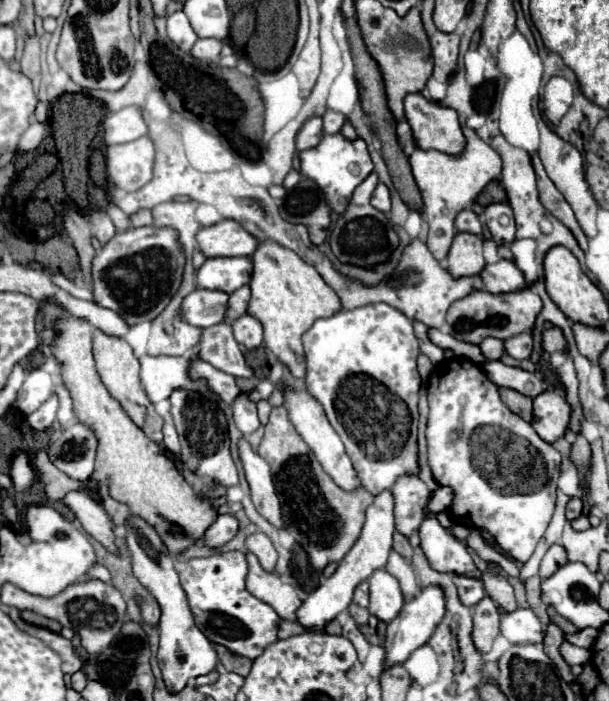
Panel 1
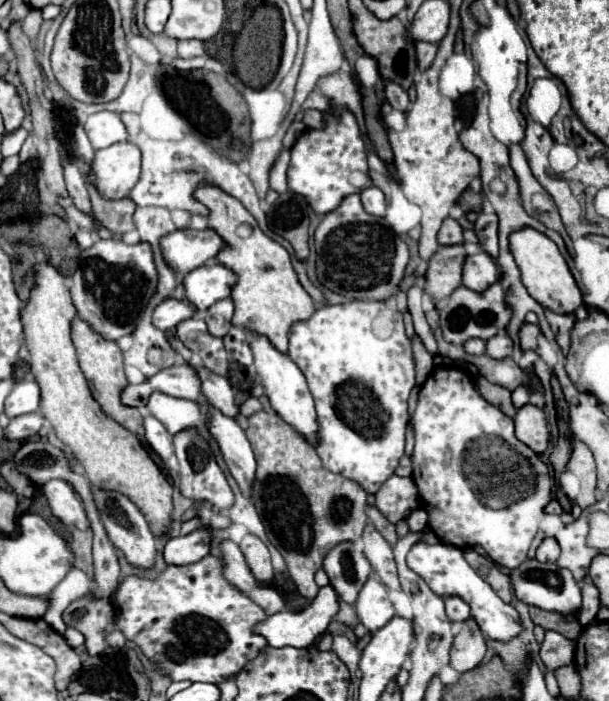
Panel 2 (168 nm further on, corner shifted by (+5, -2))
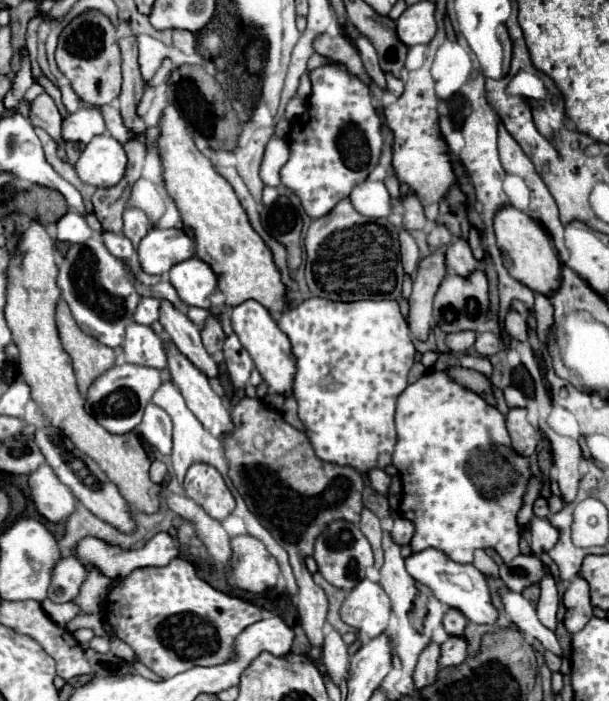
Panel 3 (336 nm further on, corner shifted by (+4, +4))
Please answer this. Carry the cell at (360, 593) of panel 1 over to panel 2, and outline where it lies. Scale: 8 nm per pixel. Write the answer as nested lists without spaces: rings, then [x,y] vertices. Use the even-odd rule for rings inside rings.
[[[339,543],[327,553],[323,569],[327,571],[329,581],[339,597],[353,605],[363,583],[367,581],[371,565],[367,557],[355,549],[353,543]]]

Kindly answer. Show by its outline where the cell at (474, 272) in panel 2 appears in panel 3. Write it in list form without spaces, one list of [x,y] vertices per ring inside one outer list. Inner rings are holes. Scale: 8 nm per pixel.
[[[454,239],[448,245],[444,253],[444,261],[446,261],[446,269],[454,271],[460,277],[468,277],[478,267],[478,261],[472,257],[470,247],[464,239]]]

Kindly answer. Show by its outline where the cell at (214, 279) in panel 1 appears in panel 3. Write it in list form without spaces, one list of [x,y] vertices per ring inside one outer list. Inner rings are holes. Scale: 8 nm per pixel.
[[[190,257],[188,261],[176,263],[170,269],[170,283],[174,285],[182,303],[210,309],[208,295],[216,289],[216,275],[202,259]]]

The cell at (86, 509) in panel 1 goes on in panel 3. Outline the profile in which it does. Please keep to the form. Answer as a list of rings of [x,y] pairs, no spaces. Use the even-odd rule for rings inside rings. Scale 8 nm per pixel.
[[[44,463],[36,473],[30,473],[28,477],[30,495],[36,505],[36,511],[52,521],[64,521],[74,513],[74,495],[72,491],[60,483],[56,473]]]

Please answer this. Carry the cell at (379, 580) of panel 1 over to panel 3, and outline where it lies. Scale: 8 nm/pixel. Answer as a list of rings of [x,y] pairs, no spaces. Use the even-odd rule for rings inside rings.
[[[360,581],[344,599],[340,607],[340,619],[362,633],[366,639],[374,639],[382,633],[390,619],[390,601],[384,589],[374,581]]]

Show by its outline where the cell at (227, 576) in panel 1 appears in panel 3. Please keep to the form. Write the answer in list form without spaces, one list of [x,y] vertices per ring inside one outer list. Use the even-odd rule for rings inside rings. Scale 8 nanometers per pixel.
[[[174,557],[166,567],[136,569],[124,581],[114,583],[106,597],[102,617],[112,627],[112,633],[124,643],[128,643],[134,649],[136,657],[148,669],[152,669],[158,677],[166,679],[176,673],[188,671],[196,665],[210,667],[210,665],[220,665],[228,661],[234,653],[234,639],[248,625],[262,619],[262,609],[212,589],[206,581],[202,581],[196,575],[196,569],[192,567],[192,563],[188,563],[186,559]]]

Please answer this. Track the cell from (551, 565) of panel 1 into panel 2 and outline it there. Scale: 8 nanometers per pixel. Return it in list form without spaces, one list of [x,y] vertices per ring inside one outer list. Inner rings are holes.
[[[545,537],[537,549],[537,559],[541,563],[555,563],[559,559],[559,543],[553,537]]]

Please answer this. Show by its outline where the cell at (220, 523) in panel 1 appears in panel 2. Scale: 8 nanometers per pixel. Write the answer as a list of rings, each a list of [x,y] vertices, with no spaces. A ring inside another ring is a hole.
[[[209,525],[199,527],[189,535],[169,539],[165,545],[165,561],[169,565],[189,565],[201,561],[211,551],[213,531]]]

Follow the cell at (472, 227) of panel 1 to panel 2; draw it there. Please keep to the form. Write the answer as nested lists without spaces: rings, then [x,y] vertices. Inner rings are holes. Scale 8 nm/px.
[[[447,217],[447,219],[443,221],[443,227],[439,229],[437,239],[439,239],[441,245],[455,245],[455,243],[463,243],[463,229],[461,229],[461,225],[459,225],[455,219]]]

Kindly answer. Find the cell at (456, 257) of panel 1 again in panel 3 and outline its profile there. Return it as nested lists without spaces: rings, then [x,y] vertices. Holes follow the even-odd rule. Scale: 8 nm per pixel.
[[[434,251],[430,257],[418,263],[418,271],[416,271],[418,279],[414,279],[412,295],[408,299],[410,303],[408,327],[410,333],[420,341],[426,341],[432,329],[432,299],[444,275],[446,275],[446,265],[444,265],[444,253],[440,251]]]

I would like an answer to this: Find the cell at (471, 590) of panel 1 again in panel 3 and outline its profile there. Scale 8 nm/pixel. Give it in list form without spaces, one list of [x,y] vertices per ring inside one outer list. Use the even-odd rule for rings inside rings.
[[[450,609],[446,615],[444,615],[444,629],[446,629],[446,633],[448,635],[454,635],[454,637],[462,637],[462,633],[464,633],[464,627],[466,627],[466,623],[468,623],[468,619],[460,613],[460,611],[456,611],[456,609]]]

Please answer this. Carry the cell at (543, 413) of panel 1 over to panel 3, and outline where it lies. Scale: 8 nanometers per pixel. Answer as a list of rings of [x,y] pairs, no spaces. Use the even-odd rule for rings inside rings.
[[[510,409],[510,413],[506,415],[506,427],[516,453],[530,457],[536,451],[540,433],[526,421],[526,409]]]

